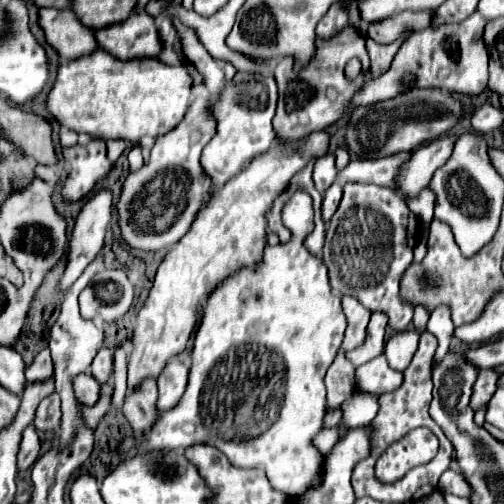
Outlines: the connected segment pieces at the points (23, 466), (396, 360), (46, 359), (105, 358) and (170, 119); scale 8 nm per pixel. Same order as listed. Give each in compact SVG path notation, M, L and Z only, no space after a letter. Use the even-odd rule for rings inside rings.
M28 425L22 433L22 443L20 443L20 453L18 453L18 471L26 471L32 467L32 463L38 459L40 453L40 441L34 425Z
M412 329L410 333L390 335L386 341L386 347L384 347L388 365L396 371L404 371L416 353L418 339L420 339L420 331L416 331L416 329Z
M46 347L34 357L32 365L26 367L26 381L42 381L42 379L52 375L52 369L54 369L52 357L50 357L50 351Z
M102 347L94 361L92 361L92 367L90 367L90 373L92 377L98 381L98 383L106 383L110 379L110 373L112 373L112 351L108 347Z
M96 49L92 55L60 63L46 109L54 121L100 139L138 141L144 135L160 137L174 129L188 107L192 77L184 65L166 65L160 59L120 61Z

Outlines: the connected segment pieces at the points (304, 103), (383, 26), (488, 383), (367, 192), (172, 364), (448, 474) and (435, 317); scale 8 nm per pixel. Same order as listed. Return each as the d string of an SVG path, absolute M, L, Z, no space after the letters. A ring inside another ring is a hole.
M348 25L344 31L340 31L328 41L316 39L316 55L310 65L306 65L300 73L294 75L292 59L278 61L274 69L274 77L278 83L278 109L274 115L276 139L280 139L280 135L284 135L284 139L302 139L310 135L310 131L320 131L350 113L350 97L362 87L364 79L368 77L364 73L356 81L346 79L344 67L354 57L358 57L364 67L370 67L366 35L356 27Z
M402 11L396 15L390 15L388 19L376 21L368 25L368 37L374 39L376 43L392 43L404 29L414 29L420 31L432 23L434 11Z
M484 369L478 373L478 381L474 383L474 393L470 399L470 407L474 411L486 407L486 403L492 399L492 393L496 391L498 373L494 369Z
M346 183L340 207L330 221L324 243L324 265L328 267L332 291L344 295L356 295L356 299L370 311L384 311L390 319L388 325L394 331L404 331L412 321L412 305L400 299L400 279L412 263L416 237L418 237L418 219L408 211L402 195L398 195L394 189L388 187Z
M176 357L170 359L166 363L166 369L158 377L156 407L160 407L160 411L168 411L178 403L178 399L186 389L186 379L188 379L188 367L180 363Z
M451 468L448 471L444 471L444 475L440 477L438 489L444 491L444 493L452 493L452 495L458 495L458 497L466 497L466 499L470 499L470 495L472 495L472 487L464 479L464 475L460 471Z
M444 305L436 307L430 313L426 329L438 339L438 351L436 351L434 359L442 359L442 355L450 349L450 339L452 339L452 333L454 333L454 325L452 325L448 307L444 307ZM438 353L442 353L442 355L438 355Z

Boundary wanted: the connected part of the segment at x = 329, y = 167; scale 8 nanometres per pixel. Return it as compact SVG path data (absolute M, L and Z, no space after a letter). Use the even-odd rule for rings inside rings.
M328 153L324 159L318 159L314 165L314 183L320 193L324 193L336 179L336 167L334 167L334 155Z

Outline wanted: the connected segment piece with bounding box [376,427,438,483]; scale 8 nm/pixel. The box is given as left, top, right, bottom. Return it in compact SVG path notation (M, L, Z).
M418 427L412 429L404 439L392 443L376 463L376 479L380 483L394 483L404 477L412 467L428 463L438 451L436 435Z

